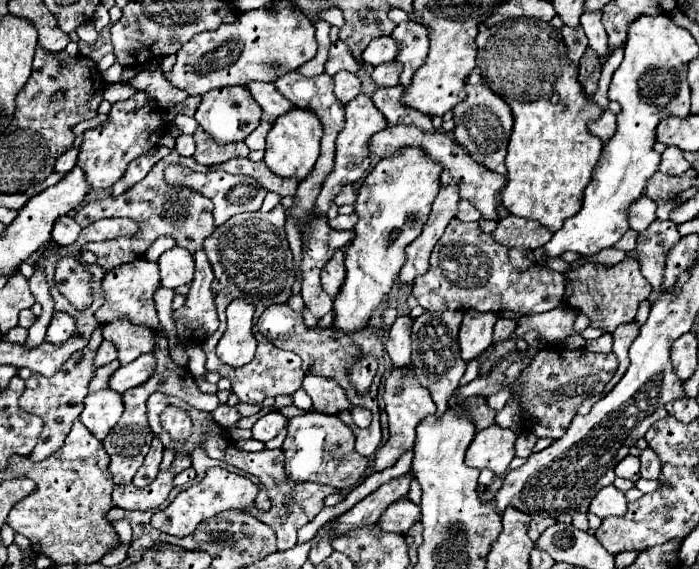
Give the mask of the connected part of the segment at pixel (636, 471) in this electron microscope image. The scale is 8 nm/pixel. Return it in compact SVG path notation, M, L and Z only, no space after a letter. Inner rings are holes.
M626 456L626 460L622 460L616 468L616 476L618 478L628 478L632 482L636 482L640 478L640 458L636 456Z

